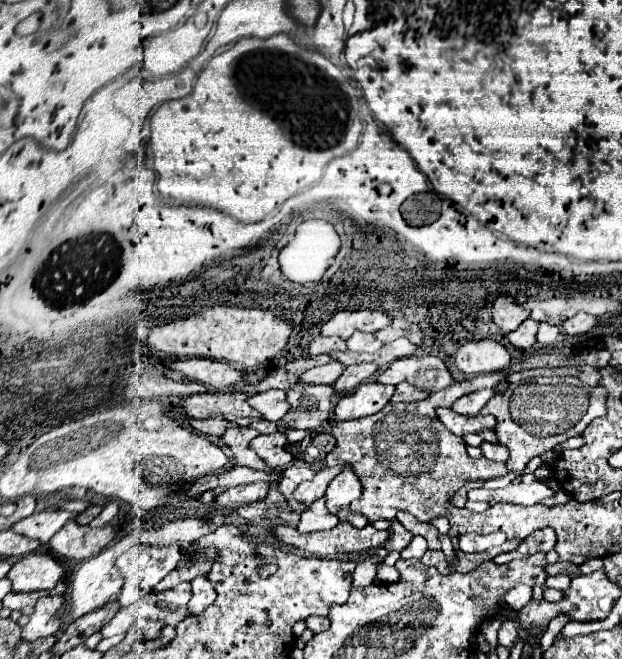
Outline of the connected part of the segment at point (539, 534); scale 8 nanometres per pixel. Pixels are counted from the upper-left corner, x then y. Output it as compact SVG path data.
M543 528L543 530L533 532L529 538L525 538L517 550L495 556L493 562L495 564L505 564L505 562L509 562L517 556L523 558L523 556L531 556L531 554L537 554L537 552L547 554L549 550L553 550L553 546L555 546L555 532L551 528Z

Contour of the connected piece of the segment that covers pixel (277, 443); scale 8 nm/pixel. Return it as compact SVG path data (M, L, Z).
M275 432L275 434L259 434L257 438L251 440L251 448L259 454L259 458L271 466L271 468L279 468L285 470L289 466L289 462L293 460L293 456L285 450L285 436Z

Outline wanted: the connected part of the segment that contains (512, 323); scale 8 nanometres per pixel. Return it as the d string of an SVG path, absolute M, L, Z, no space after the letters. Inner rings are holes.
M499 296L493 302L493 322L505 334L513 332L525 318L529 318L529 310L521 308L511 296Z

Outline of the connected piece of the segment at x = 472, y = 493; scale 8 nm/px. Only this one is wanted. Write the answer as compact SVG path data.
M513 482L505 488L499 490L469 490L467 500L483 500L483 502L511 502L511 504L537 504L543 498L551 498L555 492L549 490L543 482L533 482L533 484L523 484L523 482Z

